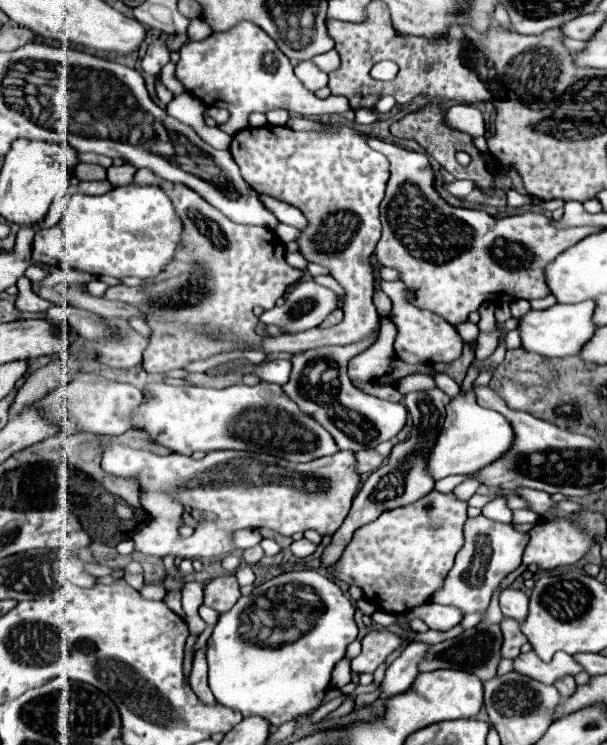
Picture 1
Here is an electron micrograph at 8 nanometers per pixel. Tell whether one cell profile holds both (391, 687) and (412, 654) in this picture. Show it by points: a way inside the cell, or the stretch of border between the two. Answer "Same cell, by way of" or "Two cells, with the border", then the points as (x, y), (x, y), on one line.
Same cell, by way of (396, 671)

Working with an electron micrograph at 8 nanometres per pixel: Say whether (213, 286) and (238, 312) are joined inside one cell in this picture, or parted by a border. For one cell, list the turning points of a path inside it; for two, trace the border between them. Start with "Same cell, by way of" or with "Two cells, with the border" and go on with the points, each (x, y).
Same cell, by way of (232, 298)

